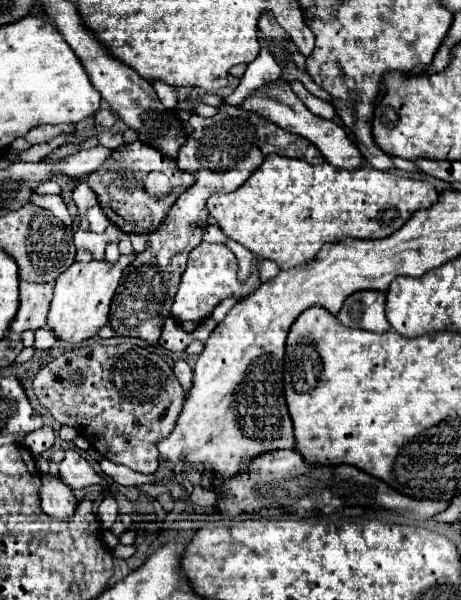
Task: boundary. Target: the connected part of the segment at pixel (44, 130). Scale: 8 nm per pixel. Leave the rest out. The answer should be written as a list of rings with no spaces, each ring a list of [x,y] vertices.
[[[40,125],[36,129],[30,129],[30,133],[26,133],[26,141],[32,145],[44,143],[60,133],[72,133],[72,131],[74,131],[74,125]]]

